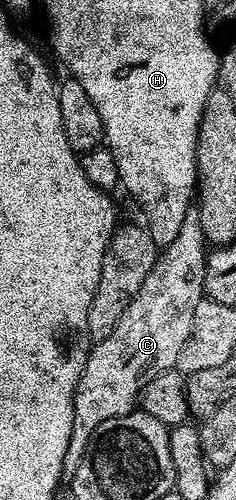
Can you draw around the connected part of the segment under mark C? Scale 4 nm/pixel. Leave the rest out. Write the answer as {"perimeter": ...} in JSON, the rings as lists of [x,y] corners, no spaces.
{"perimeter":[[[189,211],[177,238],[158,253],[145,282],[141,282],[141,290],[123,307],[110,332],[96,343],[100,344],[88,351],[85,370],[75,387],[75,417],[69,450],[65,450],[64,477],[70,478],[81,466],[83,452],[101,422],[136,411],[143,387],[153,382],[157,374],[175,368],[181,346],[185,346],[193,326],[193,310],[197,310],[197,302],[205,299],[203,283],[208,253],[198,211]]]}

